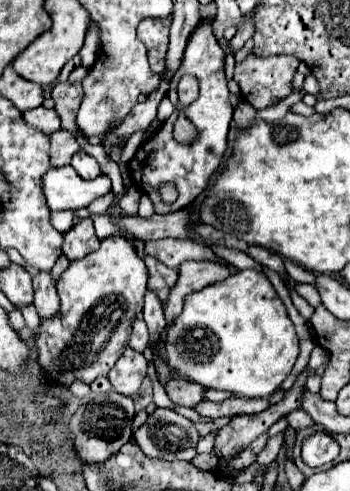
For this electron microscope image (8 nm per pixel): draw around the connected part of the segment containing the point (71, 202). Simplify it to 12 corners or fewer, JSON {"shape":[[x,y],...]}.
{"shape":[[71,166],[49,168],[43,192],[49,208],[81,210],[111,192],[101,174],[85,182]]}

